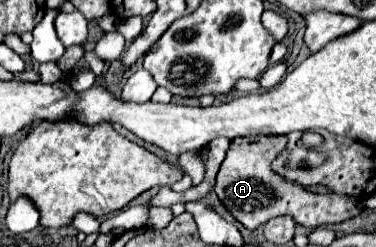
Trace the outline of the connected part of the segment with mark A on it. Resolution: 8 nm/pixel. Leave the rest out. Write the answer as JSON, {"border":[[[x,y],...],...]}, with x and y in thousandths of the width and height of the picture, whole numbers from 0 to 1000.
{"border":[[[686,551],[676,575],[660,559],[617,567],[617,599],[606,607],[606,632],[580,696],[569,769],[585,818],[638,907],[649,907],[660,931],[681,931],[734,874],[777,874],[814,923],[846,923],[856,907],[904,907],[957,866],[947,810],[888,785],[835,785],[814,761],[766,745],[755,721],[739,721],[718,664],[755,599],[761,551]]]}

